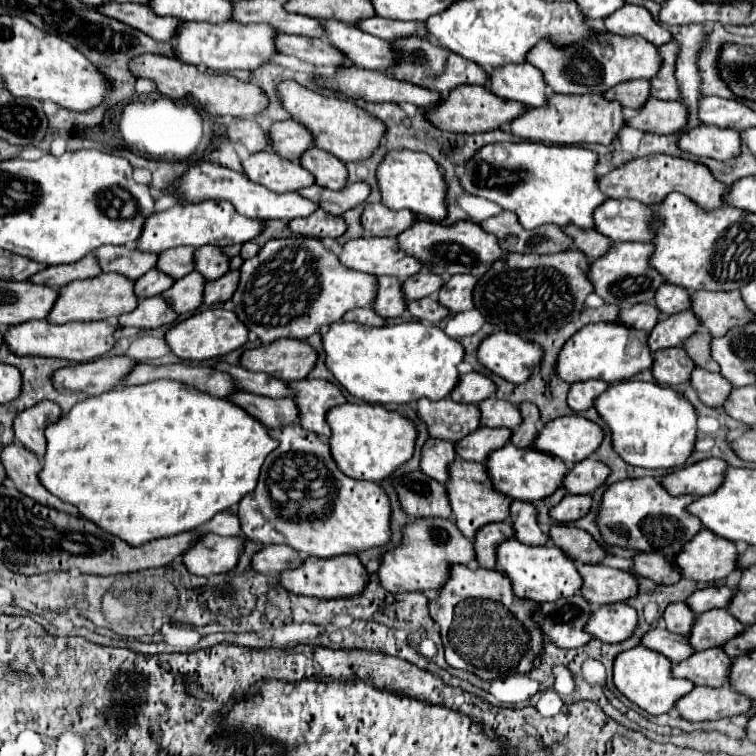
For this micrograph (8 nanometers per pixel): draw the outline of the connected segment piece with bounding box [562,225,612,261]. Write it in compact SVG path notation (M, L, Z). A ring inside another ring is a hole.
M566 225L566 227L562 227L562 231L574 241L574 247L580 249L590 261L604 255L604 251L608 251L608 245L612 245L612 241L608 237L596 233L594 229Z

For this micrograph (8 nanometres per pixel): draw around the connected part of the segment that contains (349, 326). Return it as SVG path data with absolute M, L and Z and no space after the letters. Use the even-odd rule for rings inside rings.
M336 321L322 333L326 353L324 365L338 383L356 399L366 403L412 403L416 399L444 399L458 383L456 365L464 357L464 347L450 339L440 327L408 321L388 327L368 327L360 323Z

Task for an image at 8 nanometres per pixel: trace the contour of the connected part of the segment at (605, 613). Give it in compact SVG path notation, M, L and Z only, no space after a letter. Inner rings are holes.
M612 603L590 613L584 631L604 643L620 643L632 635L636 627L636 609L626 603Z

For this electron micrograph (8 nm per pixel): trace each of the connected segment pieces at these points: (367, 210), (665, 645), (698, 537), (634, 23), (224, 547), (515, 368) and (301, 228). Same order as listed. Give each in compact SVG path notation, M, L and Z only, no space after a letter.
M370 203L362 211L364 235L374 237L396 237L400 231L410 227L416 217L412 211L388 211L382 203Z
M658 627L650 629L642 637L642 645L666 655L672 663L680 663L688 655L694 653L692 647L688 647L688 639L684 635L676 635L676 633L670 633L666 629L658 629Z
M700 529L674 557L674 567L684 579L712 583L728 577L736 569L736 545L728 539L716 539Z
M638 5L620 7L620 11L614 11L614 15L604 19L604 25L614 35L622 35L622 37L640 35L646 41L654 43L656 47L672 39L670 31L666 31L658 21L654 21L654 17L646 7L638 7Z
M204 533L188 551L182 561L194 575L208 577L216 573L228 573L238 563L238 551L242 549L242 537L222 537L216 533Z
M496 331L482 339L476 357L488 371L500 375L512 383L524 383L532 373L532 367L540 363L540 345L524 341L514 333Z
M314 211L308 217L300 217L300 219L292 219L288 221L288 227L292 233L298 235L308 235L308 237L340 237L346 231L346 223L342 217L330 215L326 211Z

